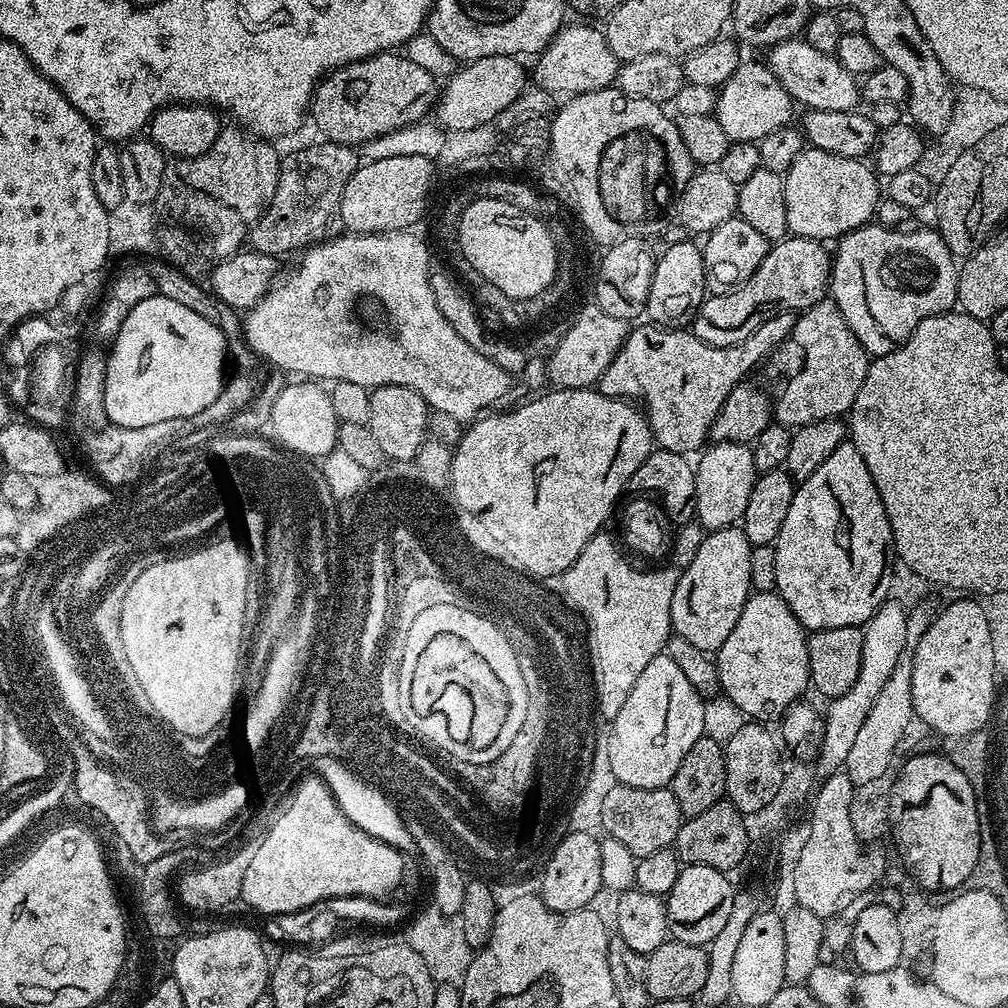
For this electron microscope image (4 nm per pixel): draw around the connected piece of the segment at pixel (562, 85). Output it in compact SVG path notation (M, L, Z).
M572 24L560 29L556 33L556 39L548 43L547 48L539 53L536 64L536 76L534 72L535 87L544 88L548 92L562 94L565 92L565 97L581 96L587 92L593 92L599 88L611 88L615 85L616 75L620 72L621 61L614 54L614 50L610 50L608 41L604 38L603 31L595 32L592 28L587 28L584 24Z

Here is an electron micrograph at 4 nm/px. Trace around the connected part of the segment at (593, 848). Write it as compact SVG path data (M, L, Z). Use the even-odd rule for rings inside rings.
M569 831L564 836L559 845L553 850L551 856L544 864L540 876L540 889L538 895L550 910L559 912L573 912L579 908L589 907L593 903L599 892L602 892L604 883L602 882L602 850L600 849L600 840L591 832Z

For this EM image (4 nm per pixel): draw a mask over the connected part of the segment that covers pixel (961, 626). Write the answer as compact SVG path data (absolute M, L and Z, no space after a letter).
M960 598L964 600L956 600L953 604L948 604L936 617L932 620L932 625L925 630L920 636L920 641L917 642L916 648L911 649L912 654L912 673L910 674L910 694L912 695L912 710L915 719L919 721L923 727L927 727L929 724L936 725L936 728L940 728L941 731L951 733L968 732L969 729L978 730L984 728L989 724L989 721L993 717L994 705L997 703L998 697L998 685L995 680L994 670L994 657L993 648L990 643L990 619L983 613L981 601L976 598Z

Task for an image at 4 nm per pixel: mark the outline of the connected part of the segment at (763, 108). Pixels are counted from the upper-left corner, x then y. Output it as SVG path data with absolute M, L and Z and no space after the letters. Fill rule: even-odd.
M745 59L730 74L730 78L718 90L715 118L726 130L729 141L750 140L759 142L764 136L785 127L792 116L794 101L788 91L778 82L776 75L769 70L767 63Z

